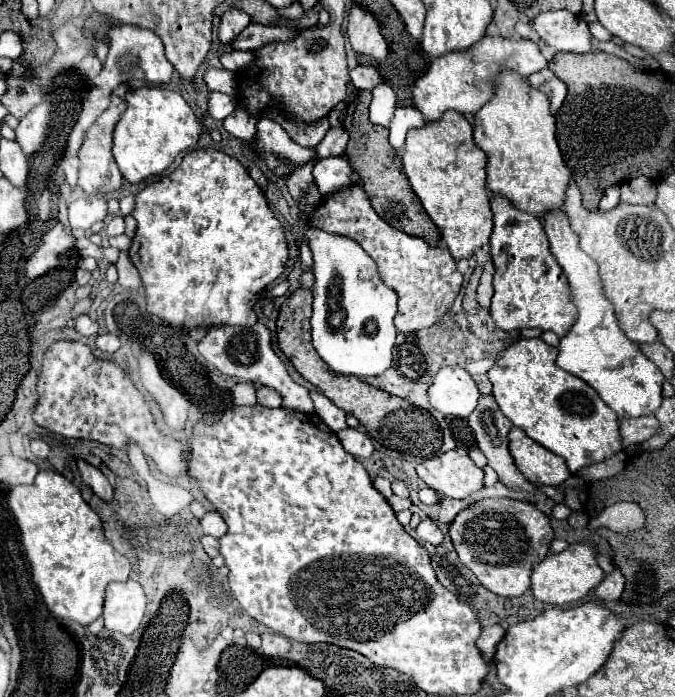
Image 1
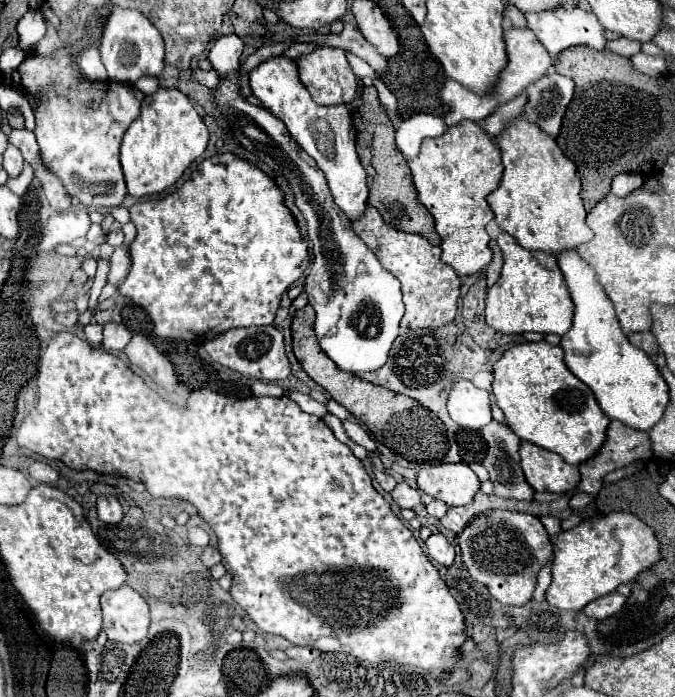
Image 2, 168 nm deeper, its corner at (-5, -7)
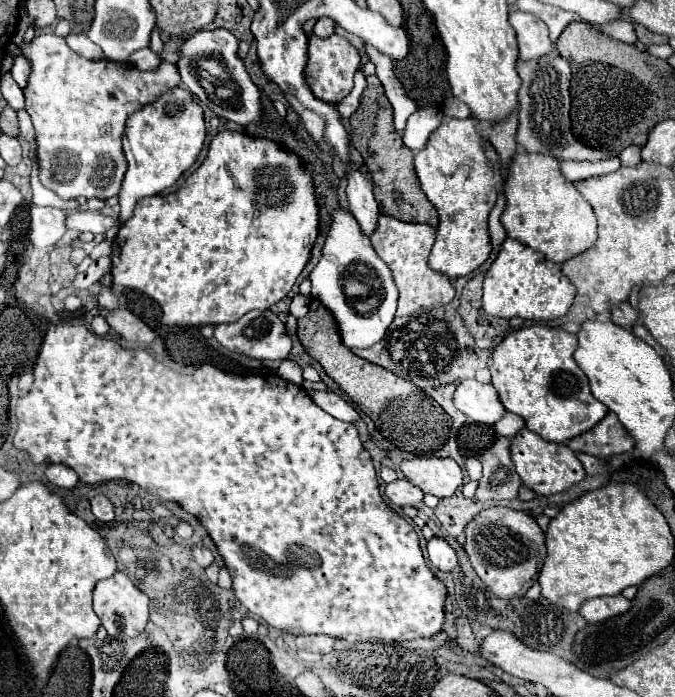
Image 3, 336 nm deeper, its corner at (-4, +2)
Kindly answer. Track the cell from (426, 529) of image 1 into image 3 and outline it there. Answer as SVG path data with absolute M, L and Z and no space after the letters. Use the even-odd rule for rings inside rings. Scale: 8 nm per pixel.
M434 536L432 540L428 540L428 558L430 564L442 572L452 572L452 568L456 566L456 552L450 548L450 544L444 538Z

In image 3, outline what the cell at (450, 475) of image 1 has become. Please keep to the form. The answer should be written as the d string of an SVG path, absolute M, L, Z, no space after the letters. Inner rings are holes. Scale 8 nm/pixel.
M452 458L404 460L400 470L404 478L418 486L424 494L438 498L448 498L462 486L462 470Z

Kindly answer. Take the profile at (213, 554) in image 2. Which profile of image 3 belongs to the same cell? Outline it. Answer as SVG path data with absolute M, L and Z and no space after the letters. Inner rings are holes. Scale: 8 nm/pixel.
M194 548L194 550L192 550L192 556L194 556L194 560L196 560L202 568L208 568L208 566L214 562L214 556L212 556L206 548Z

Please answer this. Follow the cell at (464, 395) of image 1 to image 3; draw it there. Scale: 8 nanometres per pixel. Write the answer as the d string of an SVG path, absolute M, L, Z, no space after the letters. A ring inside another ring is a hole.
M464 380L454 394L454 404L460 412L464 412L470 420L478 424L496 424L506 408L502 406L492 384L482 384L478 380Z

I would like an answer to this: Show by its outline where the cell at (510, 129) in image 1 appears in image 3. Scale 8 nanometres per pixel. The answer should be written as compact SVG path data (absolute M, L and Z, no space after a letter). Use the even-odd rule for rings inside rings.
M518 152L508 168L508 182L506 182L506 210L500 218L506 234L546 256L546 260L552 260L556 264L562 264L570 260L572 256L578 256L586 250L590 250L596 244L596 216L592 212L592 206L586 202L586 198L562 176L560 162L554 156L548 154L528 154Z

